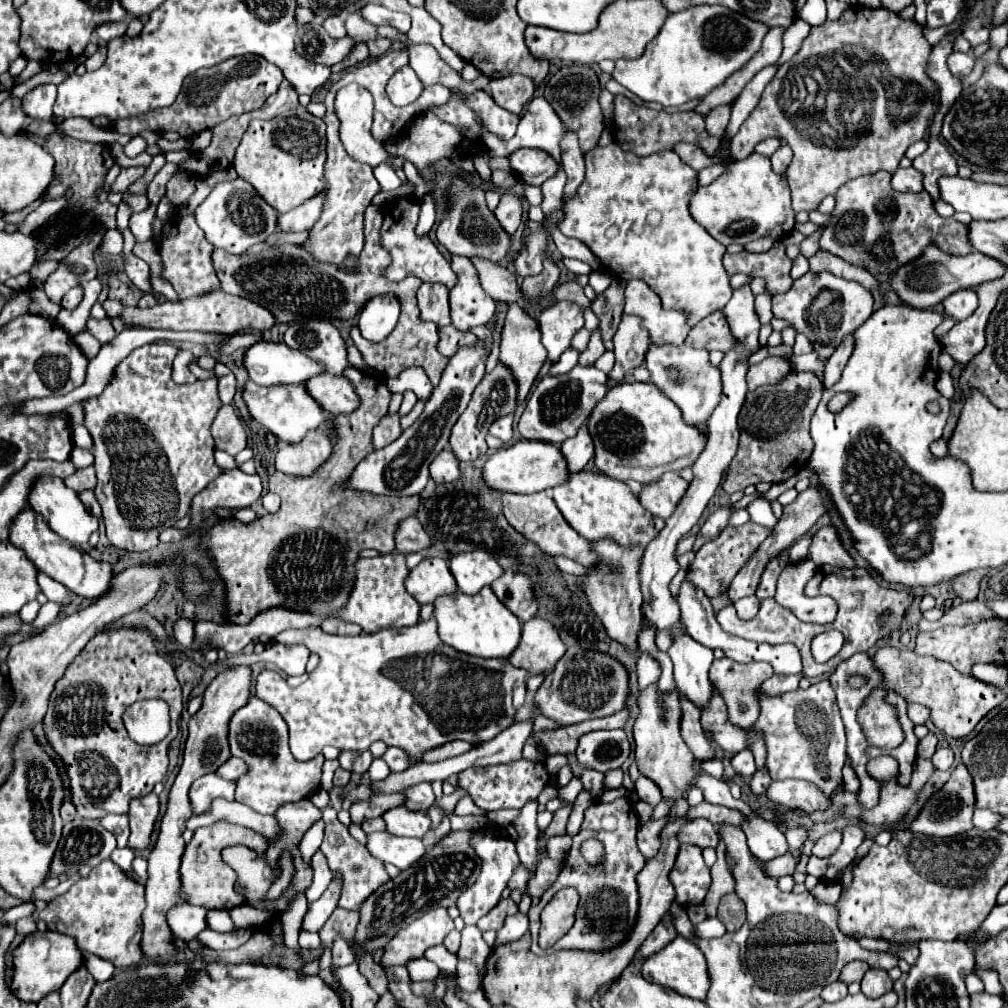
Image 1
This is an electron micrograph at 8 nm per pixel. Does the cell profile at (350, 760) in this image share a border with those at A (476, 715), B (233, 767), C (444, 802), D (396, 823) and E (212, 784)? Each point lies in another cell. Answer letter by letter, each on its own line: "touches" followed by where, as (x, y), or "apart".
A: touches (354, 750)
B: apart
C: apart
D: apart
E: apart

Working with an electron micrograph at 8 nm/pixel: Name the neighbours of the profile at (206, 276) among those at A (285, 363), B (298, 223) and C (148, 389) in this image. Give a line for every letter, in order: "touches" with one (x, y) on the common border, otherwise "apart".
A: apart
B: apart
C: apart

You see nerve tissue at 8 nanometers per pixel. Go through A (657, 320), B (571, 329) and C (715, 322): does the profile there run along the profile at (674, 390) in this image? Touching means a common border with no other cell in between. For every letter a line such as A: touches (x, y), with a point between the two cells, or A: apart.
A: touches (666, 344)
B: apart
C: touches (695, 347)

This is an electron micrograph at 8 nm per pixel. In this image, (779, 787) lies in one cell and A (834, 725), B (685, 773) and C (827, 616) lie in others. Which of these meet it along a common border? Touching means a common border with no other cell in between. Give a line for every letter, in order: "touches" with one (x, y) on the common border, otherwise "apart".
A: touches (805, 780)
B: apart
C: apart

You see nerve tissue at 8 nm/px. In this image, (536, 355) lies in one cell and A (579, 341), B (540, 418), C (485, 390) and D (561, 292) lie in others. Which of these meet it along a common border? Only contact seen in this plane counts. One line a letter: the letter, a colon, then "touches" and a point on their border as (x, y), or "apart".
A: apart
B: touches (530, 390)
C: touches (514, 377)
D: apart

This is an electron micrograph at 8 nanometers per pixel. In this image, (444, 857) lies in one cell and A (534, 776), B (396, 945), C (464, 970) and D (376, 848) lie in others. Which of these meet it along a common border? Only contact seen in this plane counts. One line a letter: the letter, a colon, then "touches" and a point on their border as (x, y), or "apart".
A: apart
B: touches (413, 921)
C: apart
D: touches (415, 861)

